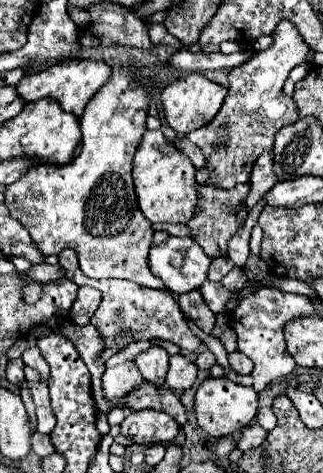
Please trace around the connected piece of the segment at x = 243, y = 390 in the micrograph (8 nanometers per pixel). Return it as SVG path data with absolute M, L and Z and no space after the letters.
M207 377L195 393L195 417L203 431L213 437L225 437L247 427L257 415L257 393L253 387L241 387L227 377Z

